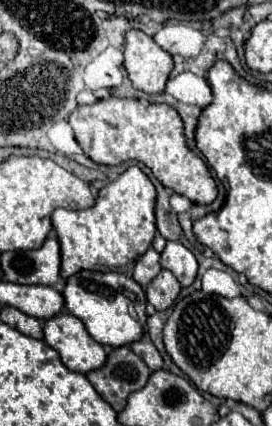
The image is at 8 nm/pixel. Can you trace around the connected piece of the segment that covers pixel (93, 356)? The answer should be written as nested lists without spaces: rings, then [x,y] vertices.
[[[62,312],[44,322],[44,340],[74,372],[88,374],[106,364],[108,356],[104,346],[88,334],[82,320],[68,312]]]

